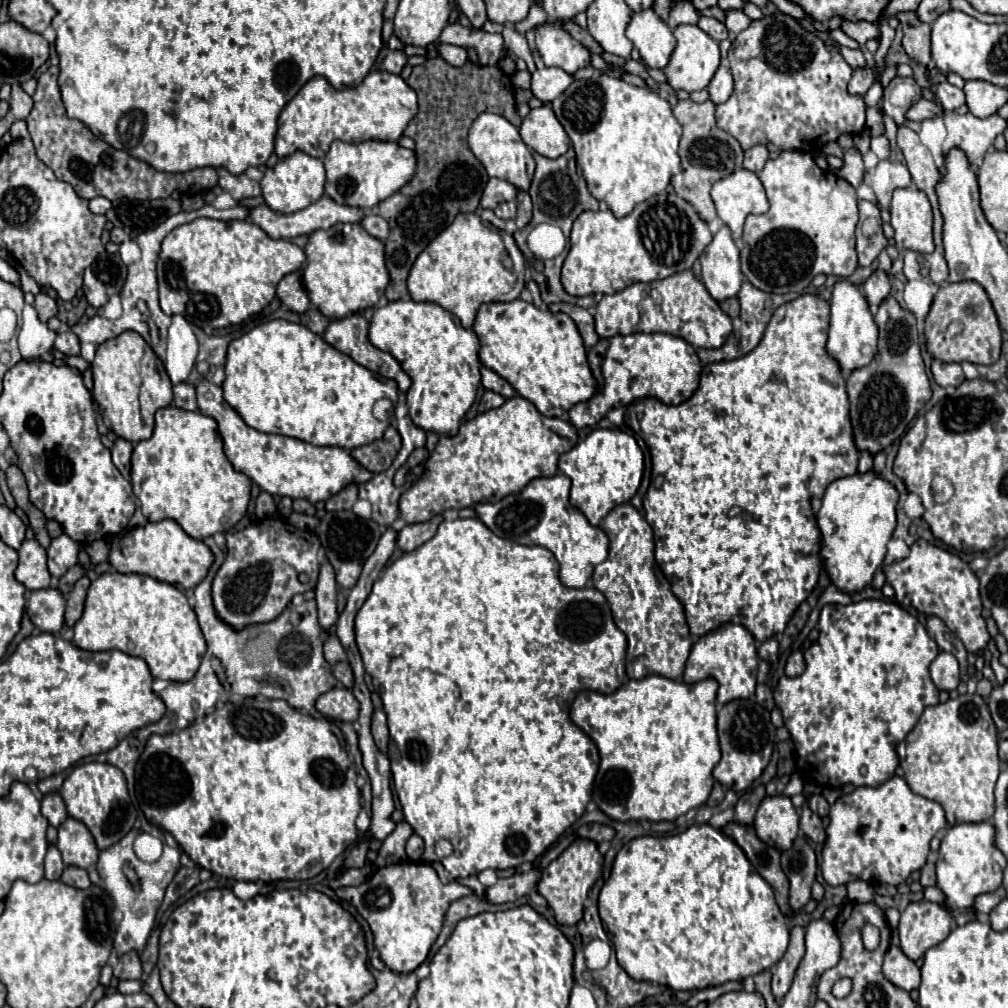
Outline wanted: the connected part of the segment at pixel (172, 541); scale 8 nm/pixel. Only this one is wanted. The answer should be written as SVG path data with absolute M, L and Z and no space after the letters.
M162 520L162 522L148 522L146 526L130 528L128 532L116 536L110 546L108 562L112 564L114 570L122 574L130 574L130 572L146 574L156 580L168 582L180 590L186 590L186 588L194 588L198 582L204 580L204 576L208 574L214 562L214 554L202 540L188 536L176 520Z

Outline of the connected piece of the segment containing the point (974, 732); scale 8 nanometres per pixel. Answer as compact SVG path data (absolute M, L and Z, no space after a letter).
M960 694L944 704L928 706L905 739L897 744L896 752L912 792L938 802L950 826L992 818L992 790L1000 774L1000 760L996 726L982 696Z

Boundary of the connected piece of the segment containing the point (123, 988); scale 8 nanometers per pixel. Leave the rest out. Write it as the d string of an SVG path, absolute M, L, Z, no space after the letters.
M121 980L117 986L117 991L122 994L133 994L142 991L141 980Z

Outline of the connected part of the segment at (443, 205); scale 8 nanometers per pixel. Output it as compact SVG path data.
M428 58L424 64L412 68L412 74L406 82L418 94L418 114L408 122L408 126L404 130L404 136L410 136L416 142L414 152L418 158L418 168L416 168L414 178L404 188L400 188L390 198L382 200L380 204L376 204L370 210L372 214L382 216L390 224L390 236L384 242L386 244L386 266L390 272L390 284L386 288L386 298L390 302L408 298L406 278L408 278L408 272L410 272L414 260L424 250L424 246L428 246L428 242L432 242L432 238L436 238L436 234L440 234L440 230L444 230L444 226L450 226L452 218L456 214L474 212L480 204L480 196L488 182L488 176L486 176L484 166L476 160L476 156L470 152L468 142L466 142L466 136L468 136L468 130L470 130L470 124L474 122L474 118L478 114L490 110L494 114L508 118L514 126L520 126L520 122L522 122L522 118L516 114L516 106L514 106L514 86L512 86L508 74L504 74L496 66L482 66L482 64L474 64L468 60L464 66L454 68L448 62L444 62L442 58Z

